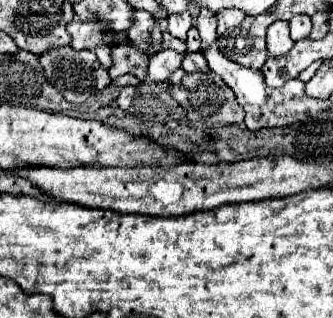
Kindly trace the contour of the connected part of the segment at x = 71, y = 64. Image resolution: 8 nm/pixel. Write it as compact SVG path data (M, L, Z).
M50 47L50 51L40 55L40 63L42 63L48 83L54 85L54 89L58 89L64 95L64 99L74 105L84 103L90 95L110 85L108 71L98 63L92 51L74 51L72 47Z

